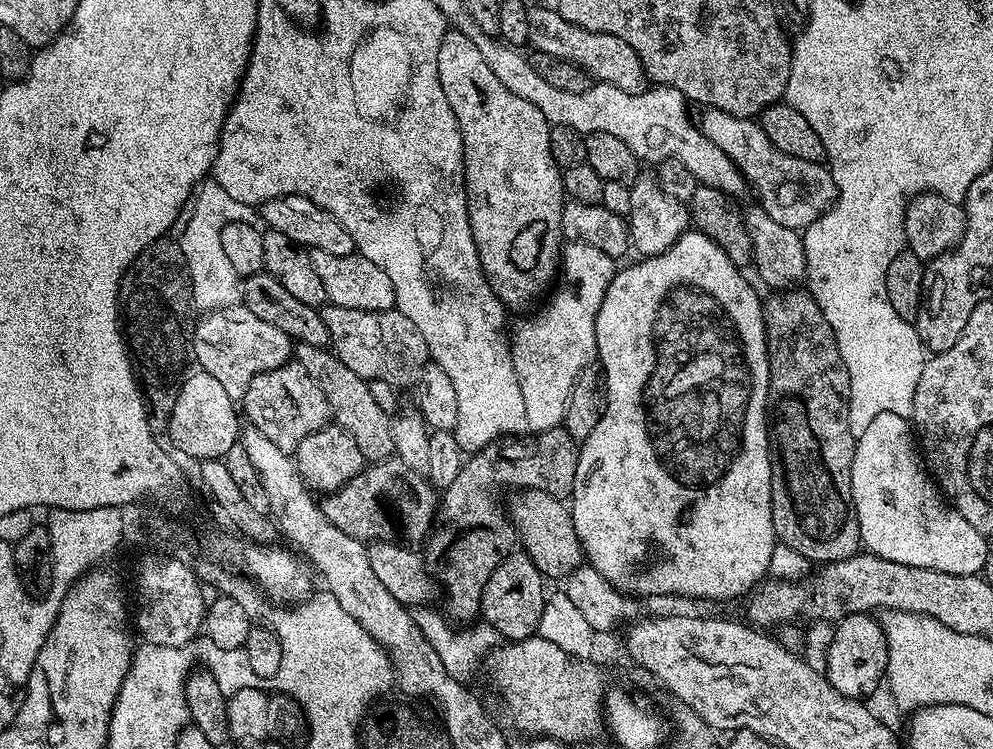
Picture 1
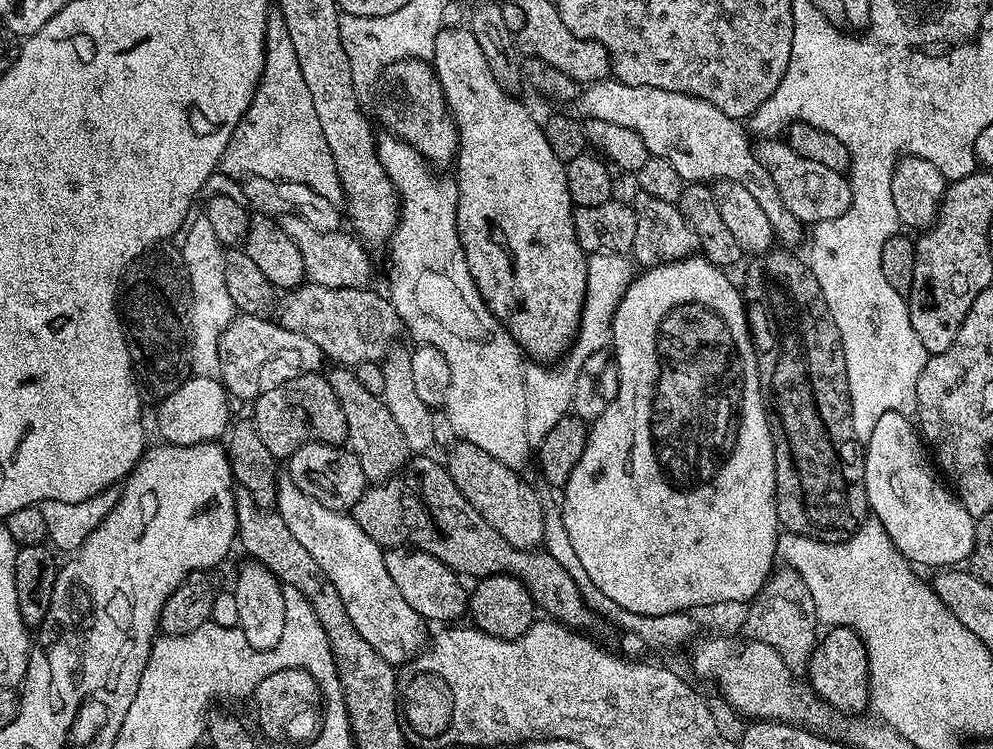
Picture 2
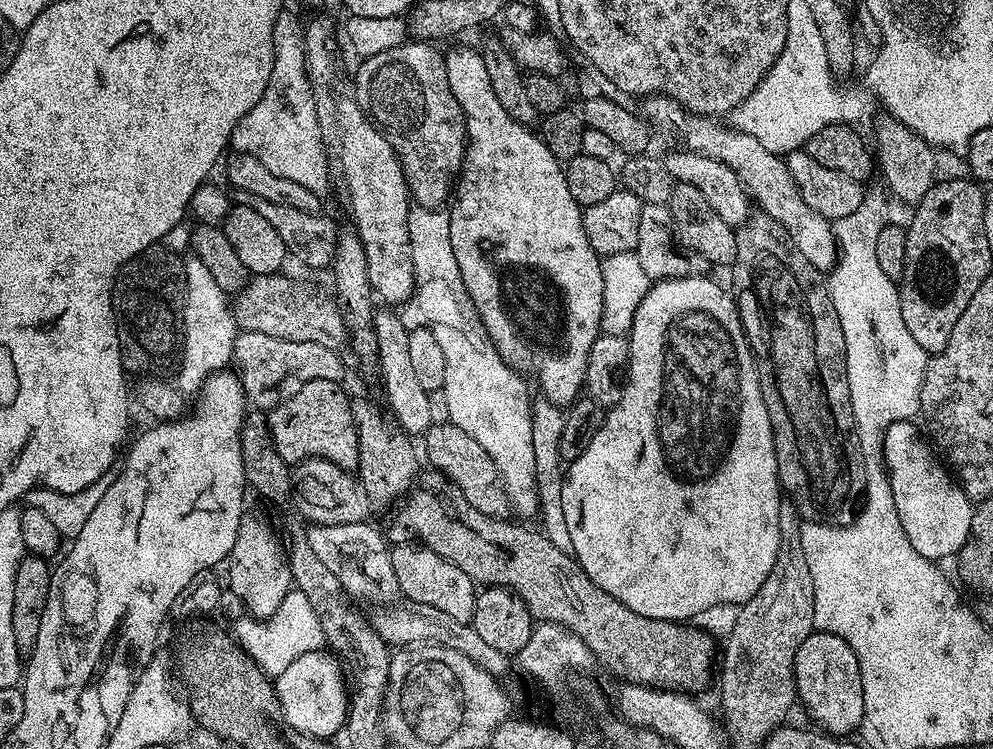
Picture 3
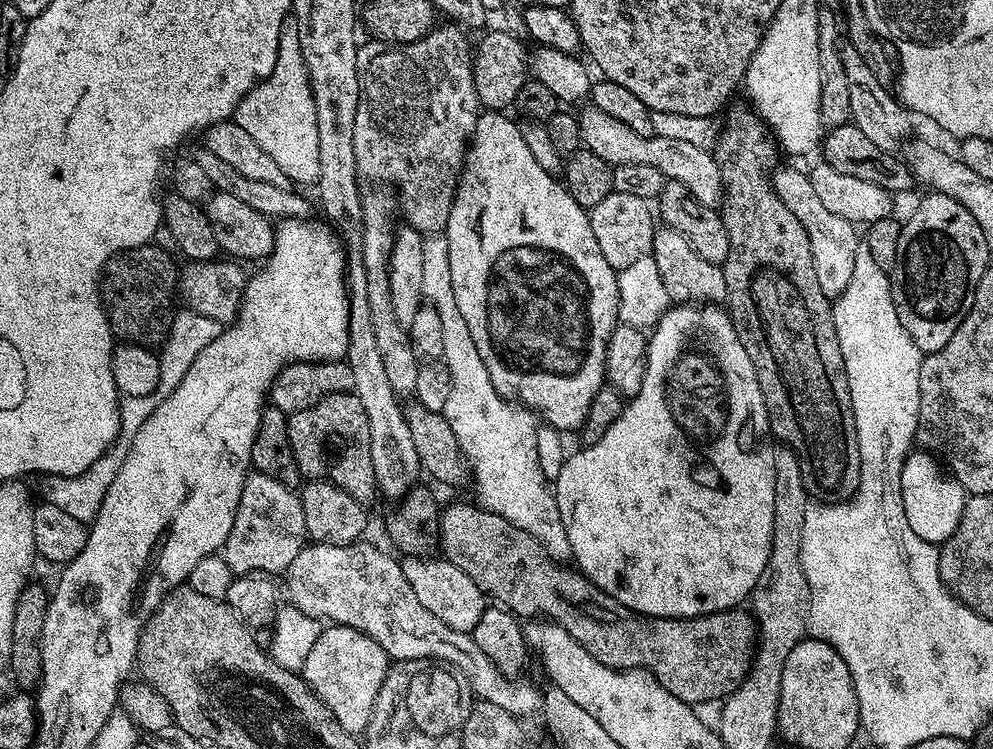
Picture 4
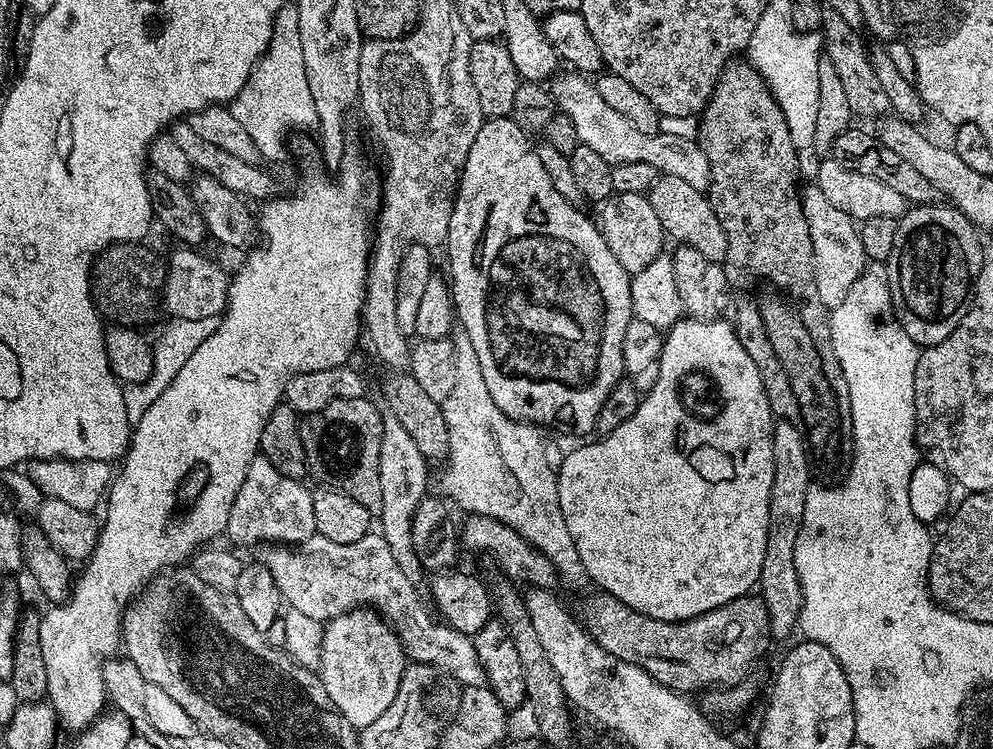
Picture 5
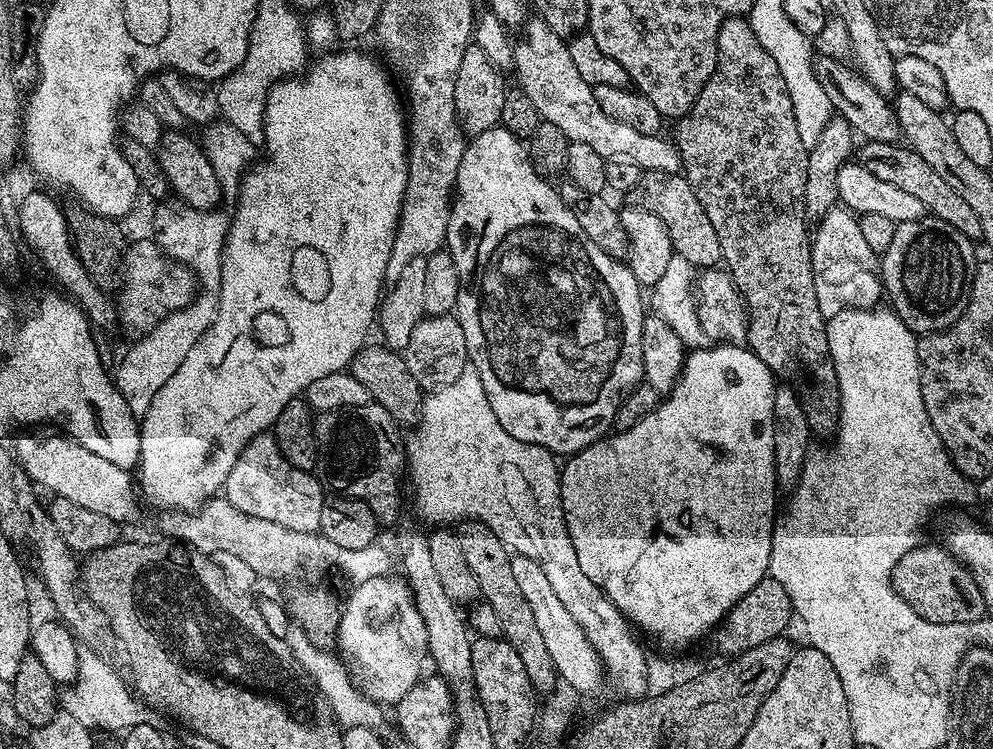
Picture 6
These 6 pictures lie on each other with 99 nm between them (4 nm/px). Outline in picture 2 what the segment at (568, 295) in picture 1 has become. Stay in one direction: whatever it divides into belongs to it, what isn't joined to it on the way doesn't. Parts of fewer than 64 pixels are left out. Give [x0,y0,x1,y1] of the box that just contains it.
[524,252,634,446]

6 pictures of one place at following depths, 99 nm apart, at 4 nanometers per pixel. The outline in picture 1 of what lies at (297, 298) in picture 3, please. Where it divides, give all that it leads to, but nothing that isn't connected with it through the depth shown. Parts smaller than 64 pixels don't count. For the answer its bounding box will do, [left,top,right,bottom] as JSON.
[322,304,430,390]

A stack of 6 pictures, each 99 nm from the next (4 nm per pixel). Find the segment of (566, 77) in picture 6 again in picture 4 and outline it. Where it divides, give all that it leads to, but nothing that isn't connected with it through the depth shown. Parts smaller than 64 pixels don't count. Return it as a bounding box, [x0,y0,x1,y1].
[578,111,724,209]

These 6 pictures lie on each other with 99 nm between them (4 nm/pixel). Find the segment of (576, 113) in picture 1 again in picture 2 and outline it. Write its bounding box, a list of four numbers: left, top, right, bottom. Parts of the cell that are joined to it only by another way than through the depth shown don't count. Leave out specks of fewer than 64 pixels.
[574,78,805,246]

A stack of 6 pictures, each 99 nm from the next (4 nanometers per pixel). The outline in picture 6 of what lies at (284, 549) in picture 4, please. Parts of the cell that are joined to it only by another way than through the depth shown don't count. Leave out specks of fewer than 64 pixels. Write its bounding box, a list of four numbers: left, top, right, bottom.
[222,432,326,533]

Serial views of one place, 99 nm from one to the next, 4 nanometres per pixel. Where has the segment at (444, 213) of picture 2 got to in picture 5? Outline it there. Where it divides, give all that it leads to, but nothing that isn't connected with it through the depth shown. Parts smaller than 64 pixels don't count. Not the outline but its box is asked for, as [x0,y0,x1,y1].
[442,331,588,588]

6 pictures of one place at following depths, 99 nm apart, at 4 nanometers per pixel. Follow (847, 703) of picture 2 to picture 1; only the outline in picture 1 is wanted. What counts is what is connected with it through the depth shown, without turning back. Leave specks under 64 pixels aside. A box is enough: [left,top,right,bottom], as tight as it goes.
[822,612,888,700]

